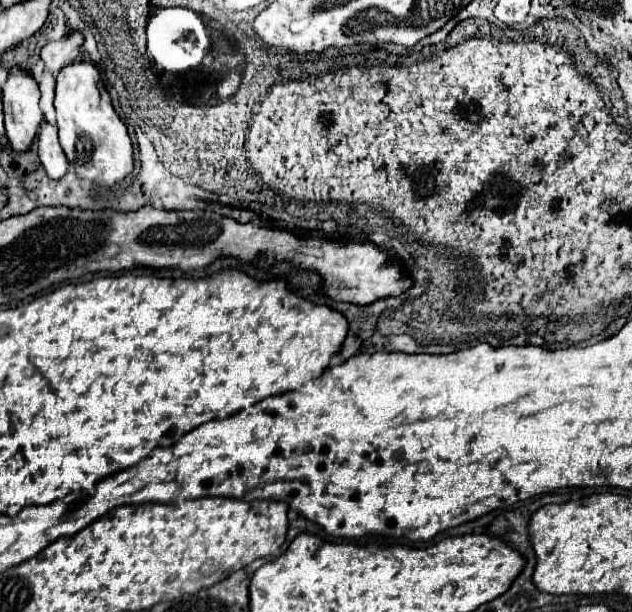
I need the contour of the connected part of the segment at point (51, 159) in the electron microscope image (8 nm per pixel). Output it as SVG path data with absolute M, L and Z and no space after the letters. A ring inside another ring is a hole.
M47 122L41 124L41 132L39 132L39 158L41 158L41 164L49 178L59 180L67 174L69 162L59 144L57 126L47 124Z

